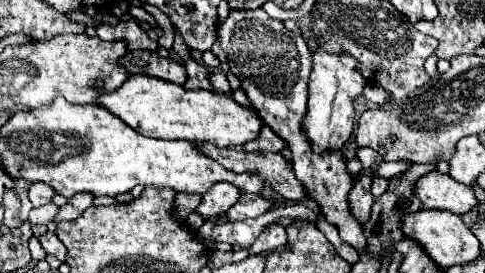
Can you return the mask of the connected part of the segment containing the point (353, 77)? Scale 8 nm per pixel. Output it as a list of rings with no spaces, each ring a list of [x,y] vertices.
[[[317,48],[313,52],[313,72],[309,76],[309,102],[307,102],[307,114],[303,120],[303,132],[317,154],[343,150],[345,142],[353,134],[355,126],[355,110],[353,100],[363,92],[367,80],[361,78],[361,74],[355,70],[357,60],[353,60],[347,54],[327,54],[325,50]]]

